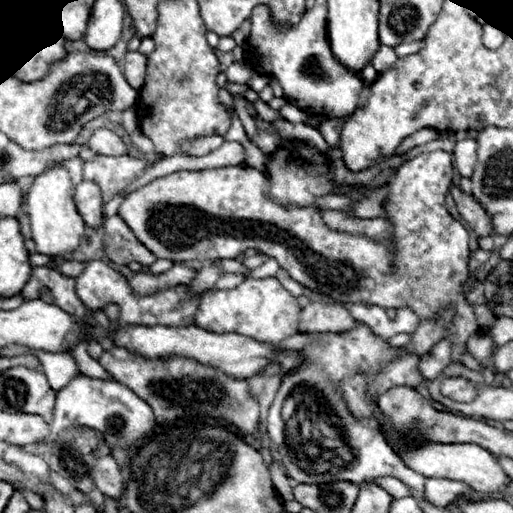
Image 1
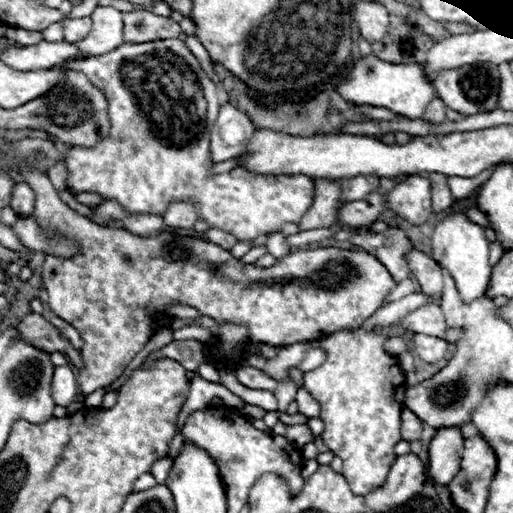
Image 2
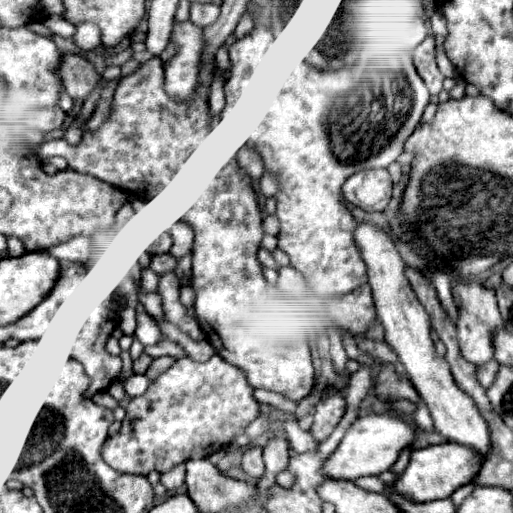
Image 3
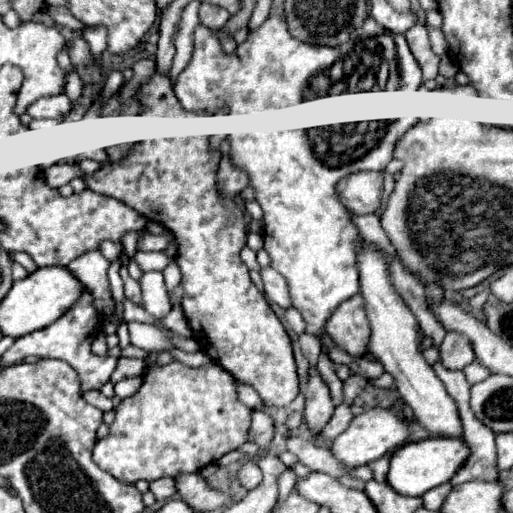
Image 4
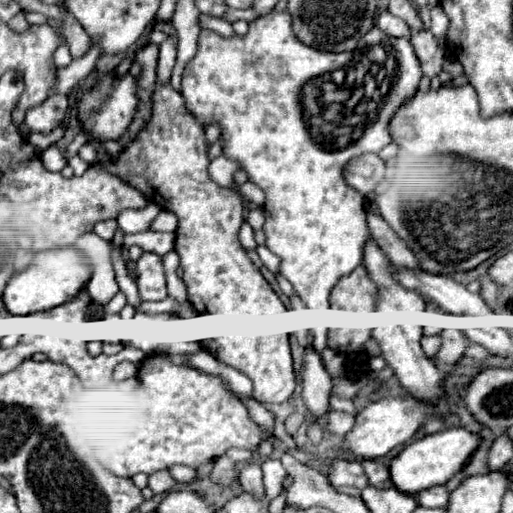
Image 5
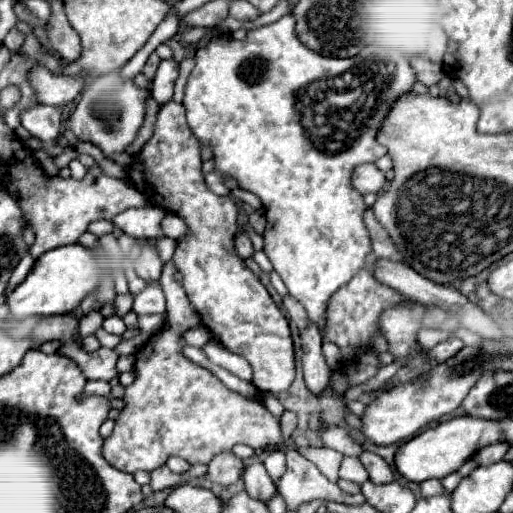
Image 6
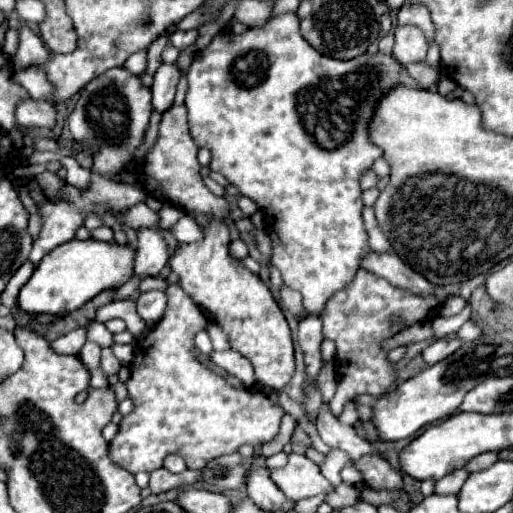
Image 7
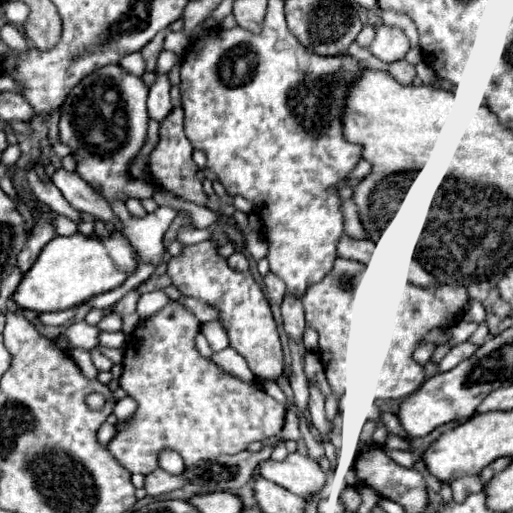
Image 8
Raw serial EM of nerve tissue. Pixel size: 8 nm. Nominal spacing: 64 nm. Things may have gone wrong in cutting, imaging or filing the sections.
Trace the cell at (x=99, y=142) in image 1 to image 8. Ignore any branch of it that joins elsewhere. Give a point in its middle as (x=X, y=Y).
(x=275, y=501)

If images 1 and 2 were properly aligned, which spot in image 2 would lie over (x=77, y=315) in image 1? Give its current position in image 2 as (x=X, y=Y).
(x=424, y=171)

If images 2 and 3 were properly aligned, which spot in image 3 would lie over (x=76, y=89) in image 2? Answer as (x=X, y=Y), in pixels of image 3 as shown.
(x=347, y=31)

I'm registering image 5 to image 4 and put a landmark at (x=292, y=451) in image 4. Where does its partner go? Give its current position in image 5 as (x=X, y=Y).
(x=290, y=451)

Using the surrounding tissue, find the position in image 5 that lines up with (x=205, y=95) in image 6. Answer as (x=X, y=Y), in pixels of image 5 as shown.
(x=206, y=84)

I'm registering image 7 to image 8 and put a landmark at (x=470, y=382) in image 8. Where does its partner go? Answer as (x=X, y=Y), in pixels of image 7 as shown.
(x=450, y=380)

